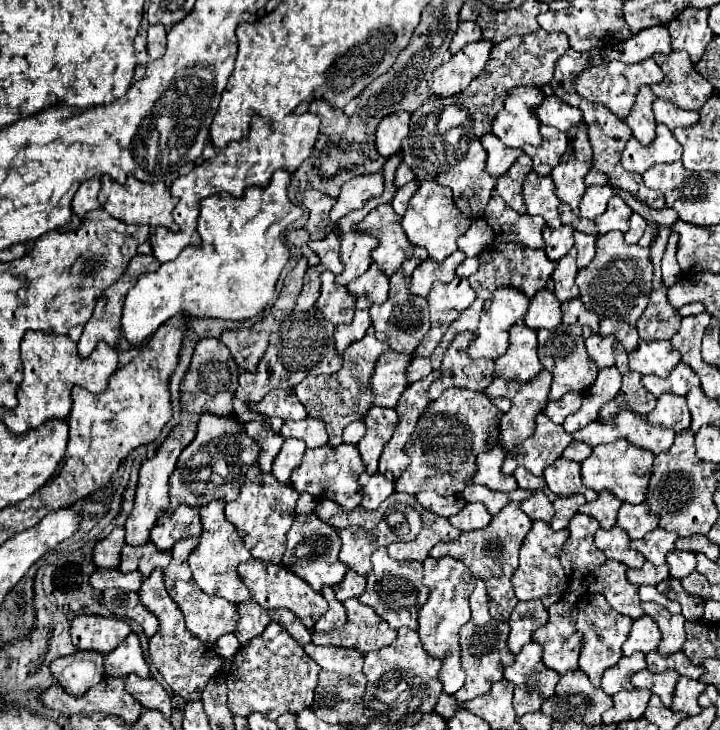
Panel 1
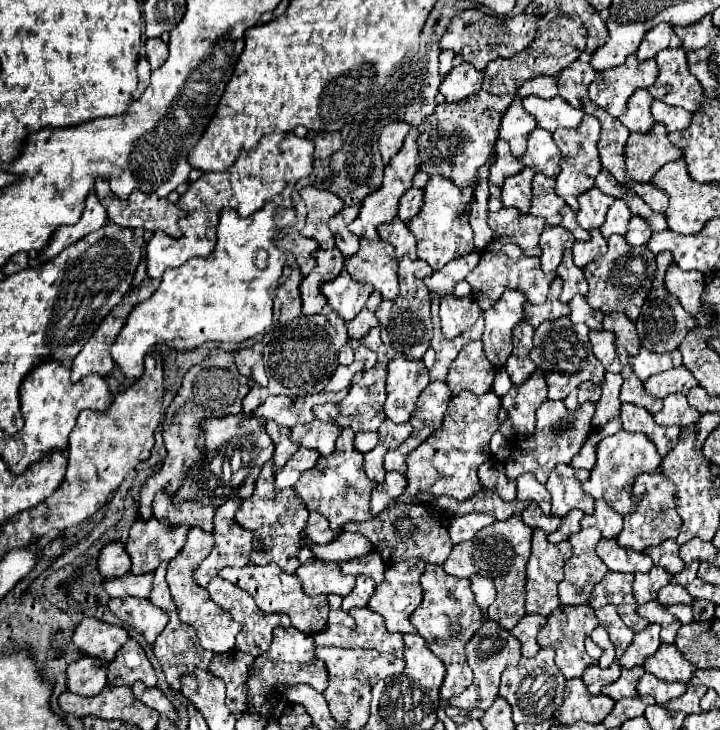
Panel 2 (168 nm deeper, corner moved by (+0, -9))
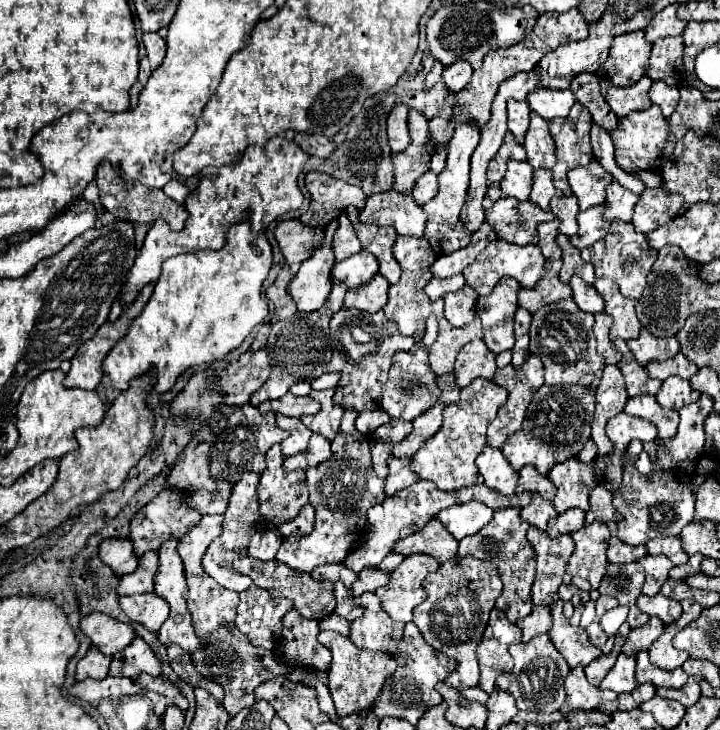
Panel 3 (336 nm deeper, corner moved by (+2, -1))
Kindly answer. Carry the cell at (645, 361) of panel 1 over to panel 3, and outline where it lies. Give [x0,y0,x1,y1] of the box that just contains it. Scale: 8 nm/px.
[628,329,680,367]

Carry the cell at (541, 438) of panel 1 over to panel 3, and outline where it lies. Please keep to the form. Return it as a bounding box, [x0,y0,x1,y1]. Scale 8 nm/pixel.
[502,385,594,475]

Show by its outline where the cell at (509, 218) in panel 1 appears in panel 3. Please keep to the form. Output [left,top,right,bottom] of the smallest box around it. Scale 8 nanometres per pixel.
[486,197,554,245]

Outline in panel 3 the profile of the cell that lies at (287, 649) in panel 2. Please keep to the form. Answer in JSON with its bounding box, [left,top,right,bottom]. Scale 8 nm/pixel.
[278,611,332,673]

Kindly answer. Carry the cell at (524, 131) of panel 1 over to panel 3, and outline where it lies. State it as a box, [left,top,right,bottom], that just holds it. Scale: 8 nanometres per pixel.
[508,101,530,143]

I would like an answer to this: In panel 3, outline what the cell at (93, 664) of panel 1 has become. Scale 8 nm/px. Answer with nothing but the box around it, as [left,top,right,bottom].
[76,647,110,681]

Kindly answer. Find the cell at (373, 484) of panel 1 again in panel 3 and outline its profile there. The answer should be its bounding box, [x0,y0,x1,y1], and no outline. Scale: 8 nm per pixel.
[386,457,418,495]

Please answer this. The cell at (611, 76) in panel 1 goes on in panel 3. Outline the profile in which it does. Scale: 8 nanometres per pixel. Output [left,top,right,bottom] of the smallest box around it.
[596,31,652,99]

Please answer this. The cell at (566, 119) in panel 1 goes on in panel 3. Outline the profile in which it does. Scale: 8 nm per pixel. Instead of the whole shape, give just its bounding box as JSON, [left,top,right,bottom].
[526,87,576,121]

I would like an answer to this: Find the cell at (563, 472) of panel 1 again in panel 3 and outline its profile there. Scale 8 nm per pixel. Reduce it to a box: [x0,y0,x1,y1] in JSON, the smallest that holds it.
[548,457,596,513]

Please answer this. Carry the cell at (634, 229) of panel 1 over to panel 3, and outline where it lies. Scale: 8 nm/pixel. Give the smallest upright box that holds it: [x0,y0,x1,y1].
[632,187,682,233]

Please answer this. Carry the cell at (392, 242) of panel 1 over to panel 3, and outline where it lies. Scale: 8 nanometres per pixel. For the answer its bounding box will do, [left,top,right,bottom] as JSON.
[360,191,426,237]

